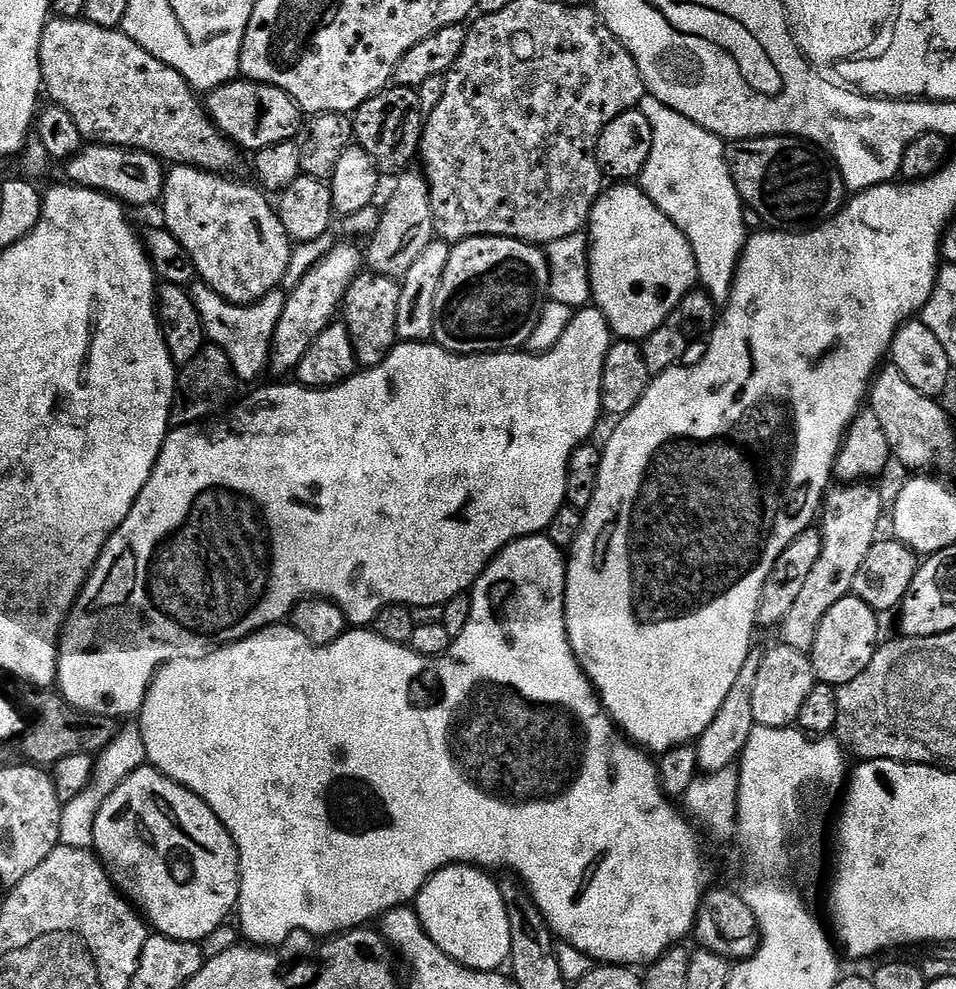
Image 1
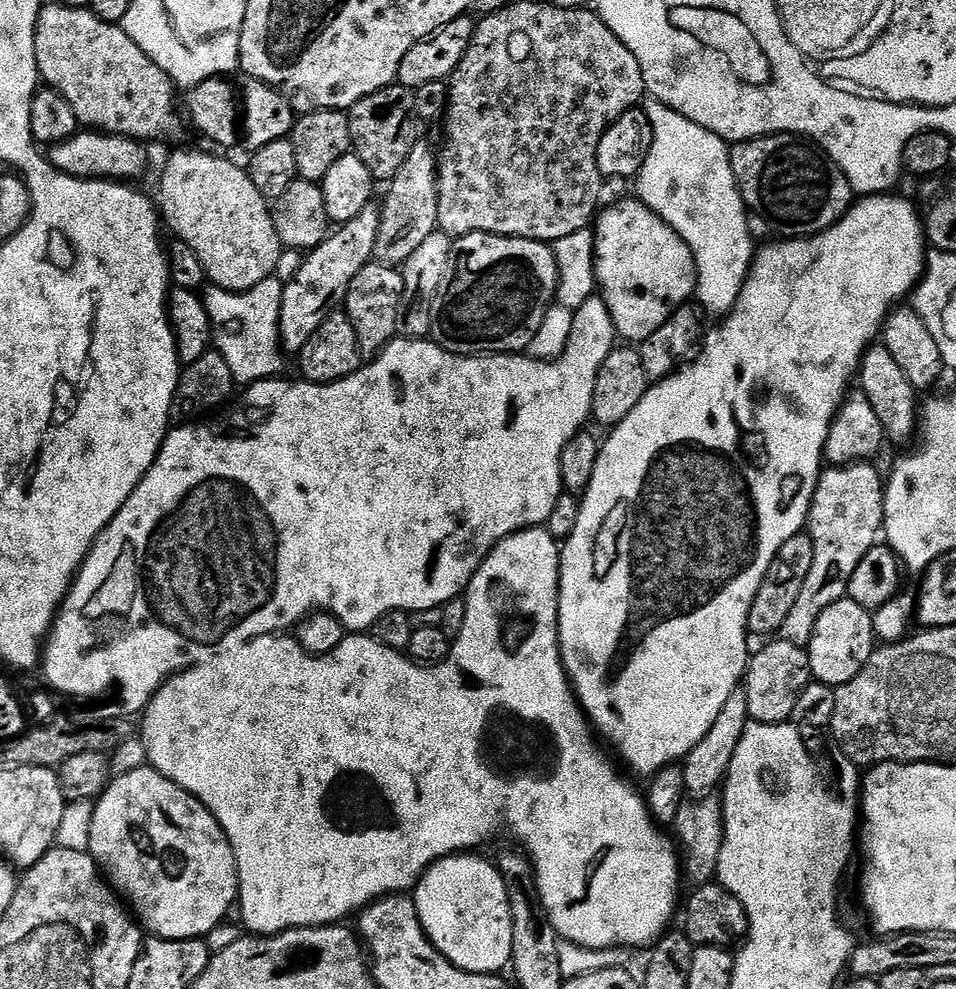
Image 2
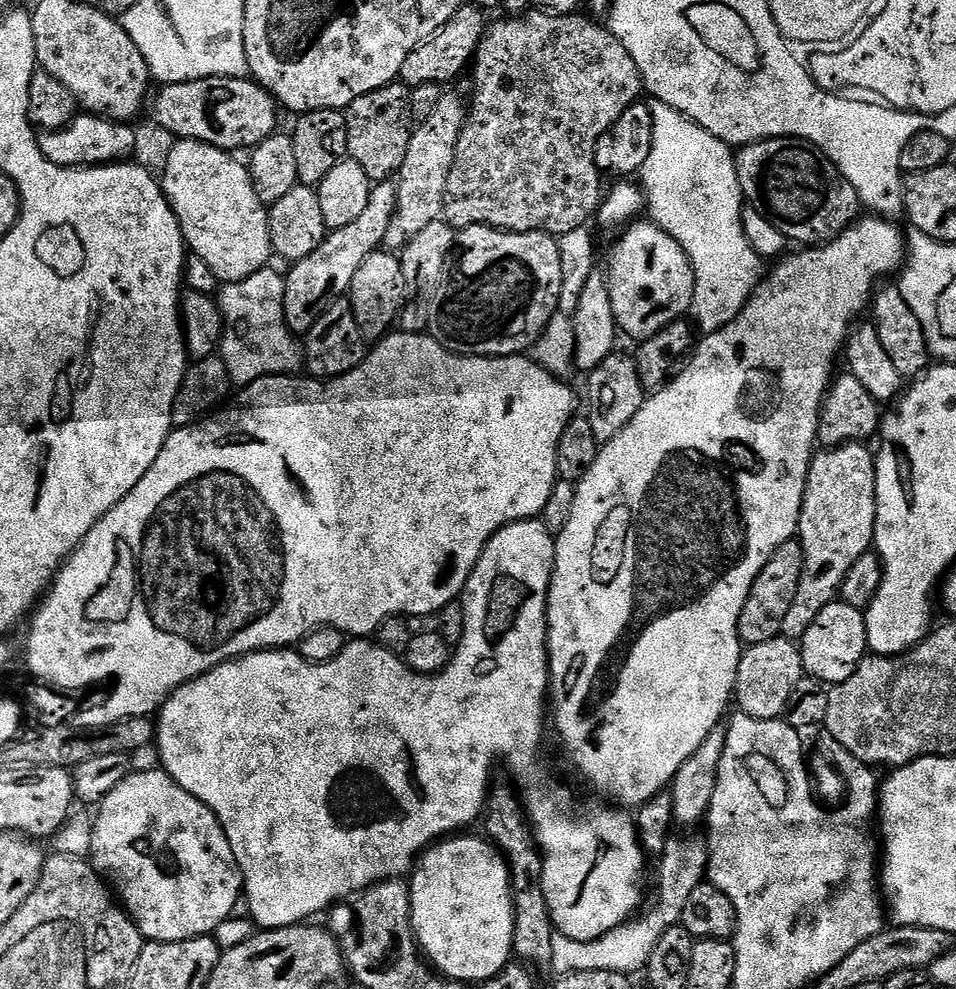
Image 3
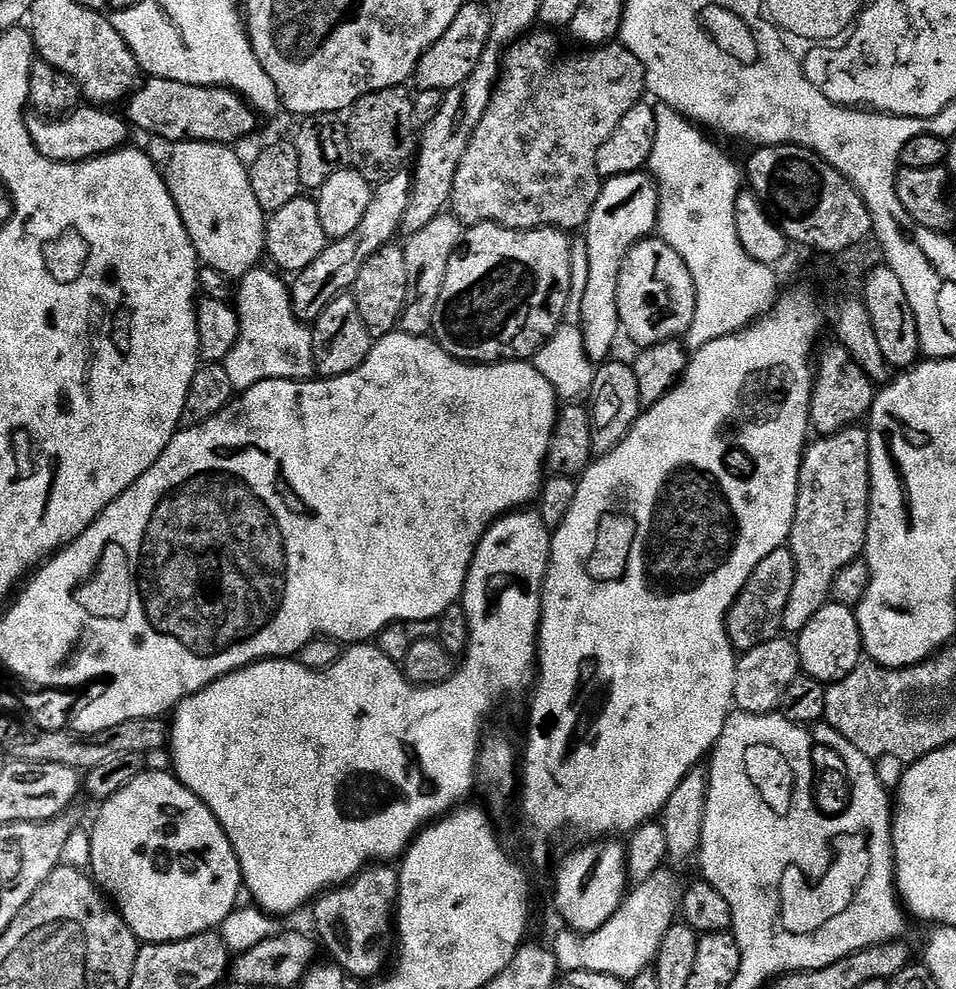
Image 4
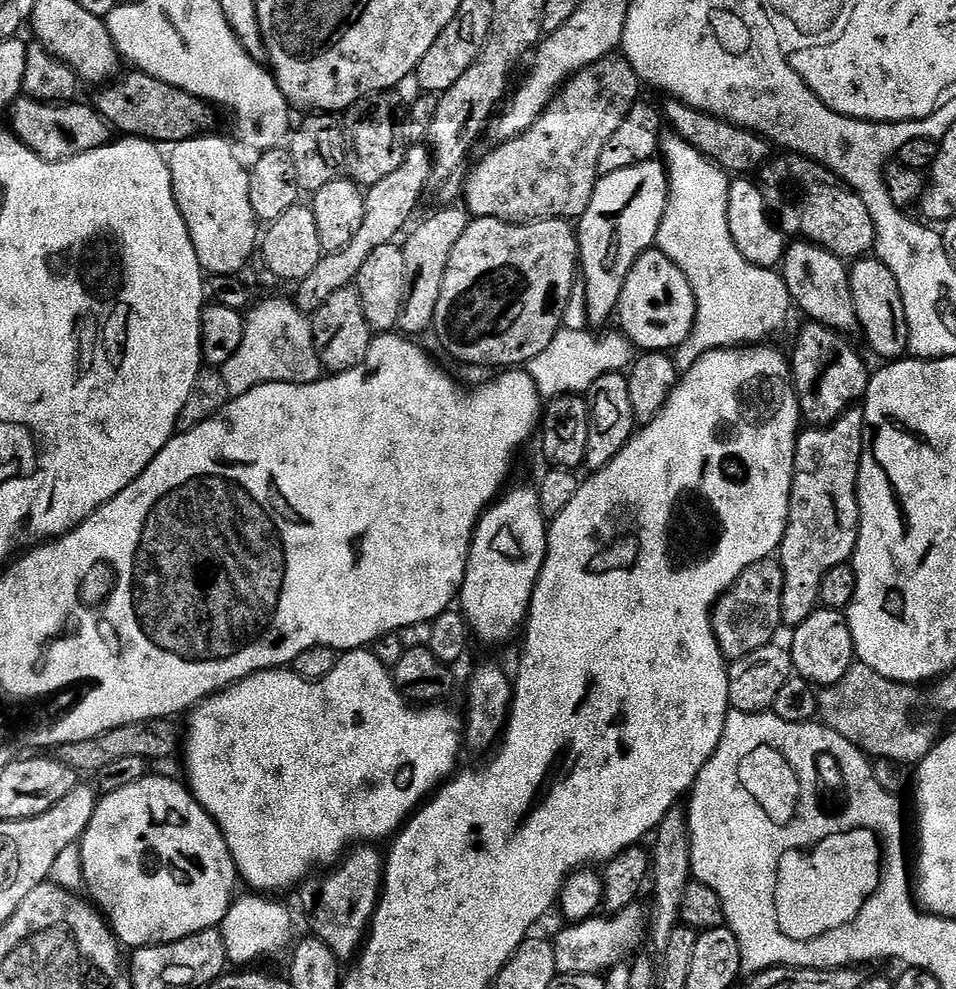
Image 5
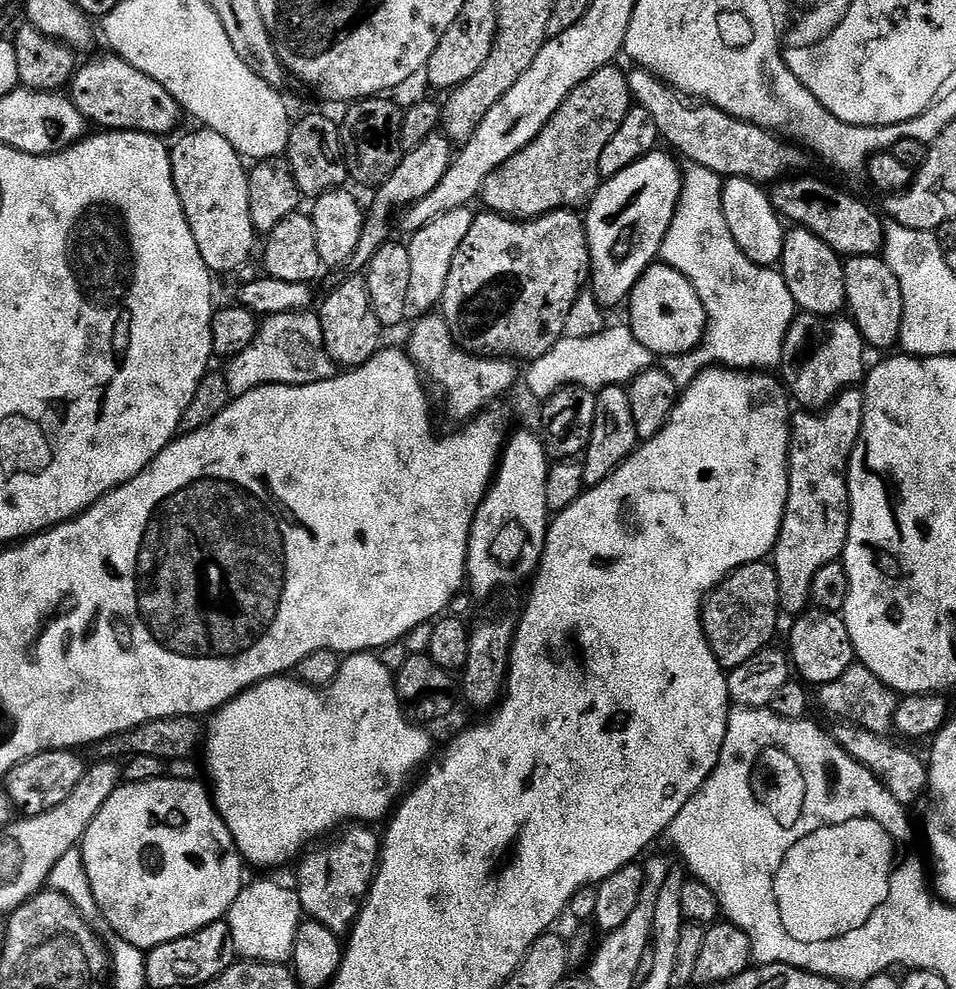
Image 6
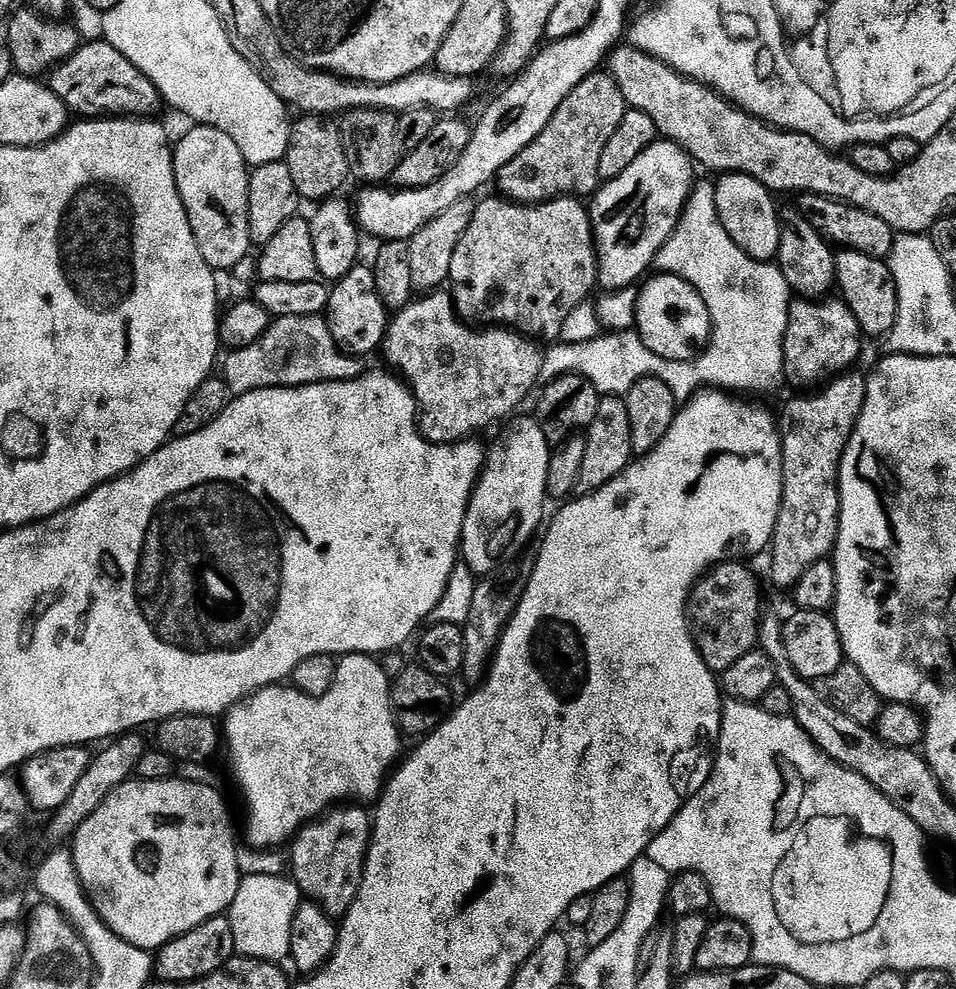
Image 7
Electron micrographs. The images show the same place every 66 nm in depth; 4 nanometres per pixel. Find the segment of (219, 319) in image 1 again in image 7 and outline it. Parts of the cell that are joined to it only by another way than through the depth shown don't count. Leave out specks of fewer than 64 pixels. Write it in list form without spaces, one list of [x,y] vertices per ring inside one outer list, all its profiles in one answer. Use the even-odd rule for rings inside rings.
[[[324,316],[275,317],[258,342],[227,355],[222,360],[222,378],[233,397],[263,388],[301,388],[307,384],[325,384],[327,380],[353,380],[362,372],[361,361],[342,352],[334,342]]]

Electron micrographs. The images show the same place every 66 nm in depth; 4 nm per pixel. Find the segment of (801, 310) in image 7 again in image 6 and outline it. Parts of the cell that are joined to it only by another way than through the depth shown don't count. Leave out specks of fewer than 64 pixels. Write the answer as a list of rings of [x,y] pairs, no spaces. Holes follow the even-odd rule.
[[[800,314],[797,315],[796,319],[792,321],[792,325],[790,326],[790,330],[786,336],[786,342],[784,343],[784,359],[782,361],[782,368],[785,368],[783,379],[786,381],[788,379],[788,384],[792,387],[791,395],[794,397],[796,395],[796,400],[800,403],[799,407],[804,410],[819,410],[822,408],[827,408],[828,405],[833,404],[836,401],[836,398],[840,396],[847,388],[854,388],[860,385],[863,385],[866,379],[866,373],[869,371],[870,364],[867,364],[864,361],[864,348],[866,349],[866,341],[864,336],[860,332],[859,326],[856,325],[855,320],[851,318],[845,318],[845,320],[841,318],[839,315],[835,316],[813,316],[811,314]]]

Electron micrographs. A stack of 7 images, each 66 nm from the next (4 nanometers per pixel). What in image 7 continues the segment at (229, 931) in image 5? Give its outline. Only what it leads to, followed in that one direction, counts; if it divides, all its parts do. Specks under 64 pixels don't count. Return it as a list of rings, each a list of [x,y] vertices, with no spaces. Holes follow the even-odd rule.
[[[244,846],[236,852],[243,879],[238,886],[238,894],[232,907],[226,913],[230,930],[234,930],[236,952],[249,960],[287,961],[290,926],[294,924],[294,914],[302,903],[301,890],[296,881],[287,875],[278,876],[286,870],[285,857],[283,860],[279,851]]]

